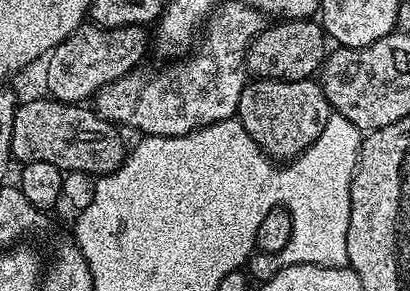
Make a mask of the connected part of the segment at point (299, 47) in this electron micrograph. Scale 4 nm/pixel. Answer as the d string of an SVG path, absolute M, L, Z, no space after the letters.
M280 19L265 27L249 44L247 72L256 79L272 77L275 81L307 81L321 72L329 49L319 20Z

